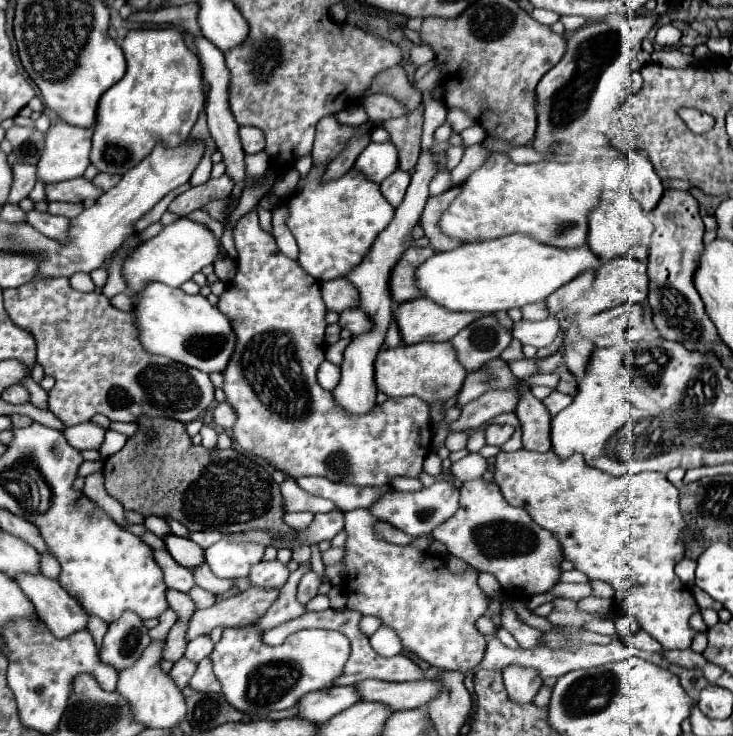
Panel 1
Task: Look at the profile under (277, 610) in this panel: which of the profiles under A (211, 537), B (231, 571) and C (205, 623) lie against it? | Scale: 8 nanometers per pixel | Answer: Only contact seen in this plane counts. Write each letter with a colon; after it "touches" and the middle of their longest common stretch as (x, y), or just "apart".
A: apart
B: apart
C: touches (269, 606)

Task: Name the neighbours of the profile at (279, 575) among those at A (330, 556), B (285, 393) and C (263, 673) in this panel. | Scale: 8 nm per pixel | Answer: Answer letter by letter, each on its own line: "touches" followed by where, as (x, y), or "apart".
A: apart
B: apart
C: apart

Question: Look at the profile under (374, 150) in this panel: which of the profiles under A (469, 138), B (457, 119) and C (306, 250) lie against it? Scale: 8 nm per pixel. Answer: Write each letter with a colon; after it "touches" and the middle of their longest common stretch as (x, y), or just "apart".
A: apart
B: apart
C: touches (365, 176)

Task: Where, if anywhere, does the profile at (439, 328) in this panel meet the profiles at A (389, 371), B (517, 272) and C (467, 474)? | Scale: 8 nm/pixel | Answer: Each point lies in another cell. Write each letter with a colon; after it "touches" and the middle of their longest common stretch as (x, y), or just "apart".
A: touches (425, 341)
B: touches (448, 308)
C: apart

